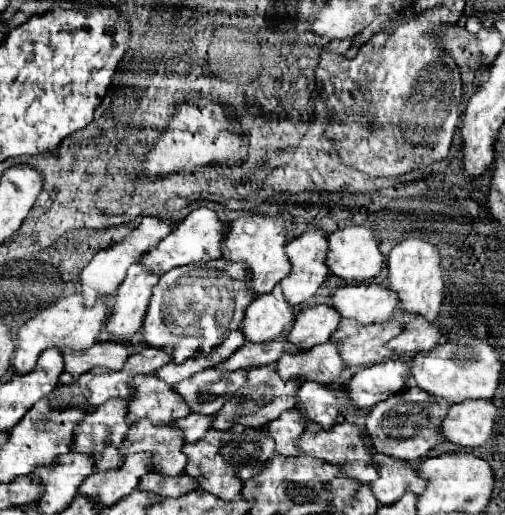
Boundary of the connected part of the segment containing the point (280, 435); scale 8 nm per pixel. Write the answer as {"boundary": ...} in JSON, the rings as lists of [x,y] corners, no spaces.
{"boundary":[[[291,408],[283,412],[277,420],[269,422],[265,430],[273,436],[277,444],[277,454],[281,456],[299,456],[301,450],[295,444],[303,434],[303,428],[309,424],[309,418],[301,408]]]}

